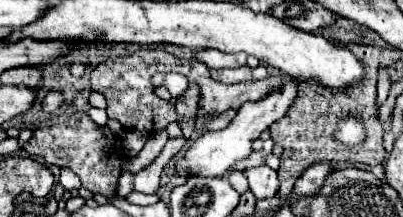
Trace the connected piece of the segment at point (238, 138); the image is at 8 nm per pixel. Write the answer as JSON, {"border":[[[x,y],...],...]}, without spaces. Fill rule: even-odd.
{"border":[[[283,75],[283,85],[277,91],[273,91],[273,95],[267,95],[265,99],[261,99],[261,103],[243,105],[237,111],[235,119],[225,129],[209,131],[209,133],[203,133],[201,137],[193,139],[193,145],[187,147],[185,153],[177,155],[173,175],[177,175],[177,177],[193,177],[193,175],[223,177],[235,163],[239,163],[241,159],[247,159],[251,155],[253,139],[259,139],[259,135],[275,119],[281,119],[281,115],[285,115],[285,109],[289,109],[291,101],[295,99],[295,89],[297,89],[297,83],[293,83],[293,79]]]}

